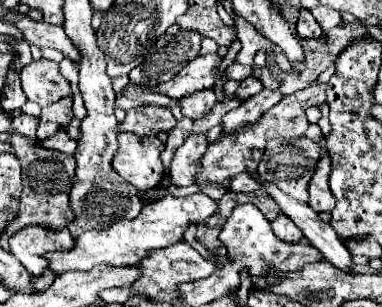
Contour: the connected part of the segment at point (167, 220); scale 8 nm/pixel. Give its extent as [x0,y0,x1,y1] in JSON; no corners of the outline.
[45,193,217,275]

